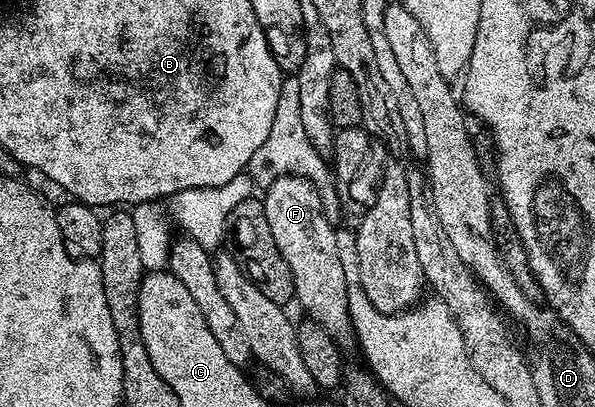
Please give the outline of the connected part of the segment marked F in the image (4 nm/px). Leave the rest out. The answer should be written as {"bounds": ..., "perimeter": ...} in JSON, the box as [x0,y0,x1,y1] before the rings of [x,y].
{"bounds":[263,174,354,346],"perimeter":[[[288,174],[269,185],[263,201],[271,236],[275,236],[275,245],[283,252],[287,268],[291,268],[296,305],[301,305],[309,313],[306,315],[319,323],[338,346],[354,345],[353,321],[349,315],[350,286],[339,256],[337,230],[323,212],[320,192],[307,179]]]}

